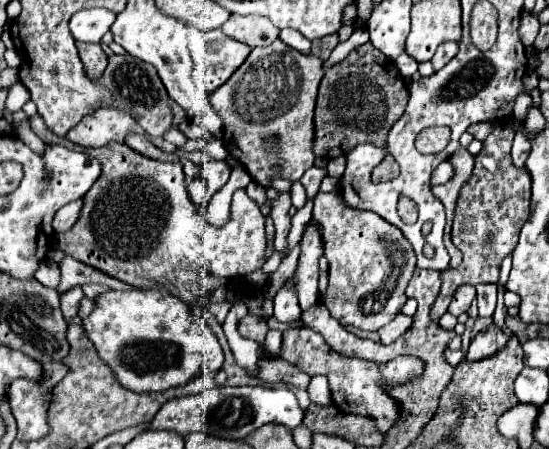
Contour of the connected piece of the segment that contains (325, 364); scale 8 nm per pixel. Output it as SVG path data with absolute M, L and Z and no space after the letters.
M300 326L300 328L288 328L284 332L284 342L282 342L282 350L280 356L298 366L302 372L306 372L308 376L318 376L318 374L326 374L328 384L330 384L330 394L332 394L332 404L338 406L338 410L342 412L350 412L350 414L360 414L360 416L370 416L376 420L378 428L382 432L388 432L396 418L398 418L398 404L378 386L378 380L384 378L388 382L394 384L404 384L406 380L410 380L412 376L418 376L422 372L422 362L418 358L412 356L398 356L388 364L374 364L368 360L360 360L360 358L348 358L348 356L340 356L338 352L330 350L324 342L324 338L316 332L310 330L308 326Z

